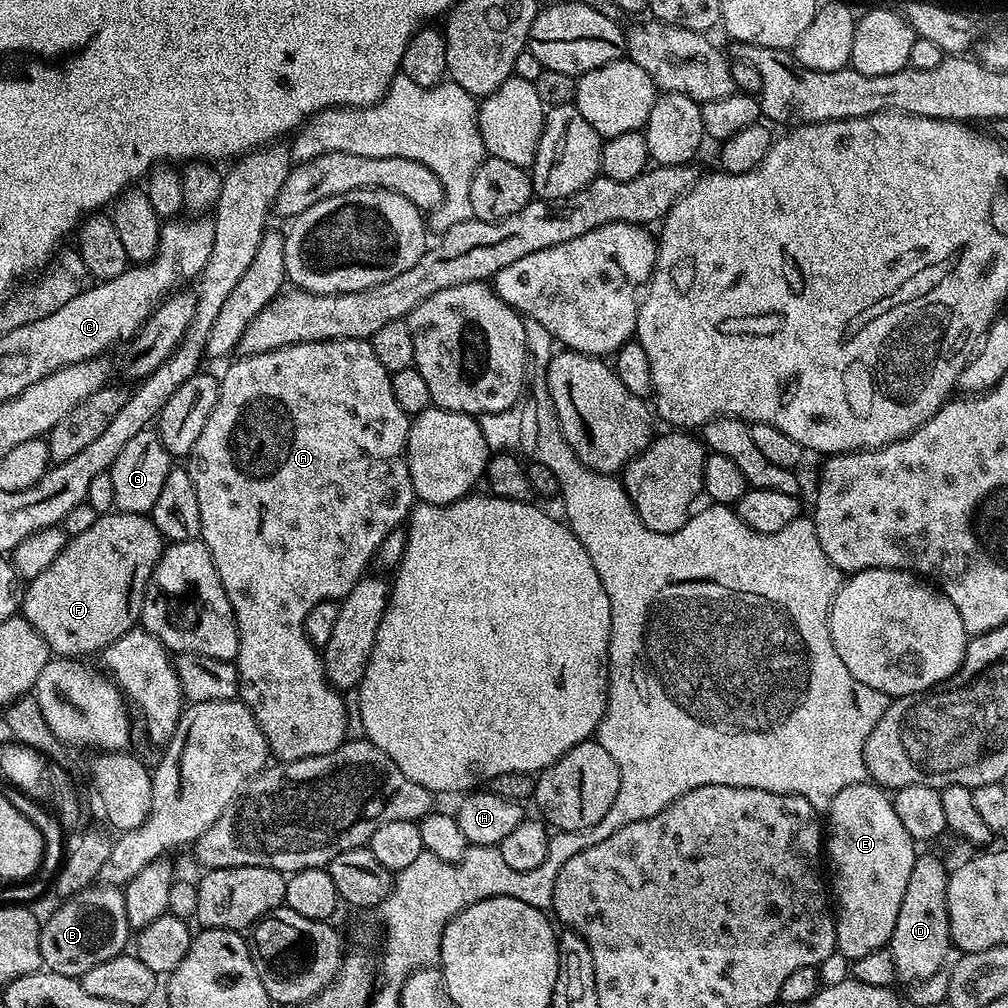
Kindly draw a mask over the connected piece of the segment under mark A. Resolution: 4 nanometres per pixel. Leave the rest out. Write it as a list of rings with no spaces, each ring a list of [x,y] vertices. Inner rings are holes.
[[[315,340],[275,348],[272,352],[263,352],[257,356],[241,355],[239,359],[225,370],[224,376],[219,377],[218,402],[210,418],[206,418],[206,427],[202,429],[202,434],[198,434],[198,442],[194,442],[186,457],[186,467],[198,494],[199,539],[203,540],[214,558],[218,578],[222,578],[226,598],[230,598],[230,606],[234,610],[236,629],[240,635],[238,654],[234,661],[240,675],[239,699],[243,700],[245,706],[254,714],[268,743],[269,753],[277,761],[314,758],[318,754],[330,754],[330,750],[338,750],[338,746],[344,743],[349,735],[348,708],[340,697],[343,695],[329,684],[321,653],[306,634],[306,614],[310,614],[310,610],[314,610],[318,602],[339,601],[346,594],[350,594],[361,576],[369,571],[368,563],[371,562],[372,555],[383,546],[384,539],[399,524],[401,527],[407,521],[414,507],[408,465],[410,417],[394,399],[391,375],[386,366],[378,362],[378,354],[374,354],[368,340]]]

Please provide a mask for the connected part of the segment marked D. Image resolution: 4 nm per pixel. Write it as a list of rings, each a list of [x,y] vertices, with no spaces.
[[[917,855],[914,870],[910,870],[910,882],[906,882],[906,898],[902,898],[898,922],[894,922],[894,934],[890,941],[894,970],[901,985],[913,986],[937,974],[943,958],[953,947],[948,921],[950,872],[945,861],[940,860],[934,856]]]

